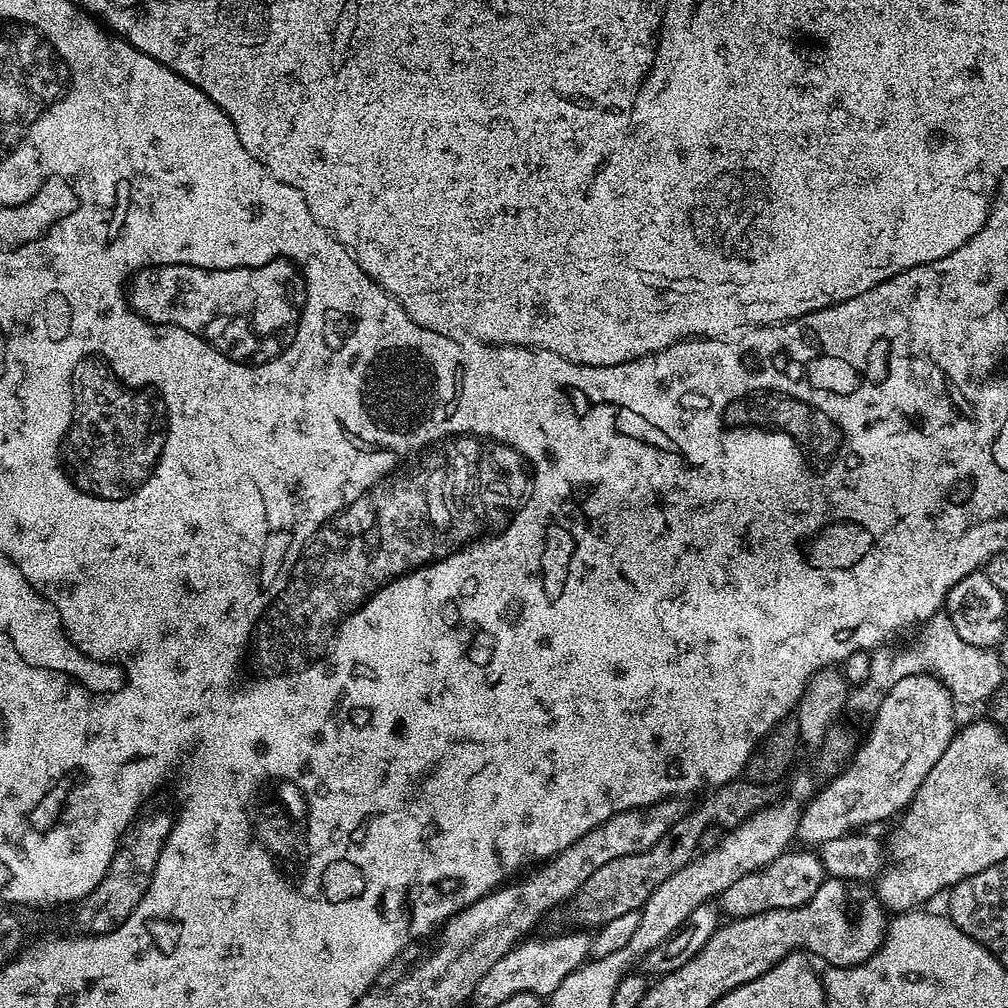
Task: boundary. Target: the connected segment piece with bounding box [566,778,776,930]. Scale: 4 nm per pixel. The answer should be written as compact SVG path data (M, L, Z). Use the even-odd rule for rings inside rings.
M747 778L731 780L730 783L717 785L702 805L694 810L681 813L679 819L671 824L670 829L654 845L644 851L614 858L594 870L590 878L572 895L566 905L569 925L580 930L597 930L604 924L618 918L619 915L639 911L643 904L662 882L671 874L677 873L682 866L691 861L698 852L698 840L704 830L710 826L719 826L723 830L737 828L746 818L758 809L766 808L775 801L775 792L771 785L754 783Z

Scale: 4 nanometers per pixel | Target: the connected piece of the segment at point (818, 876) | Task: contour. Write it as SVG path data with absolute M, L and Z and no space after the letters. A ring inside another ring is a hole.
M796 851L784 852L760 871L751 872L738 878L738 882L733 882L725 892L720 893L718 897L719 911L725 917L741 920L766 910L801 908L803 904L810 902L810 898L814 898L818 886L822 886L822 882L826 879L824 864L815 851Z

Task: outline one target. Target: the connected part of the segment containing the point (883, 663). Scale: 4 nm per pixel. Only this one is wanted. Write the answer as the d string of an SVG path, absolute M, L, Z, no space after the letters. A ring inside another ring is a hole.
M944 612L932 616L920 629L914 648L892 650L890 646L875 649L869 656L866 692L853 687L847 696L846 708L866 716L875 713L895 683L902 679L926 673L933 675L948 688L955 703L976 704L991 699L1003 685L1006 666L995 649L969 645L960 637L951 618Z

